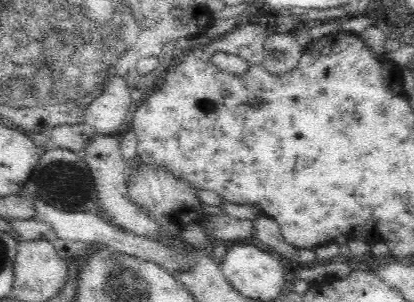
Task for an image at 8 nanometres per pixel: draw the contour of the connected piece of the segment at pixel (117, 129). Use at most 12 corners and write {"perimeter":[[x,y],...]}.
{"perimeter":[[115,75],[86,108],[84,123],[118,135],[136,106],[132,84]]}

